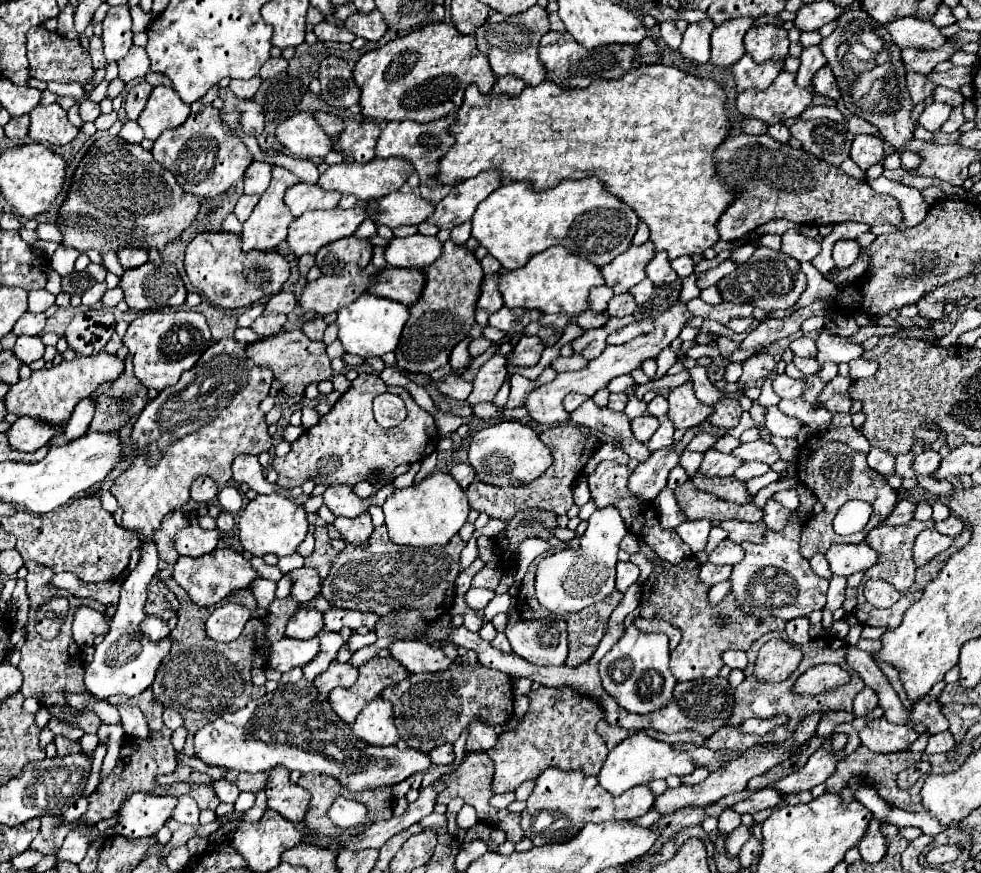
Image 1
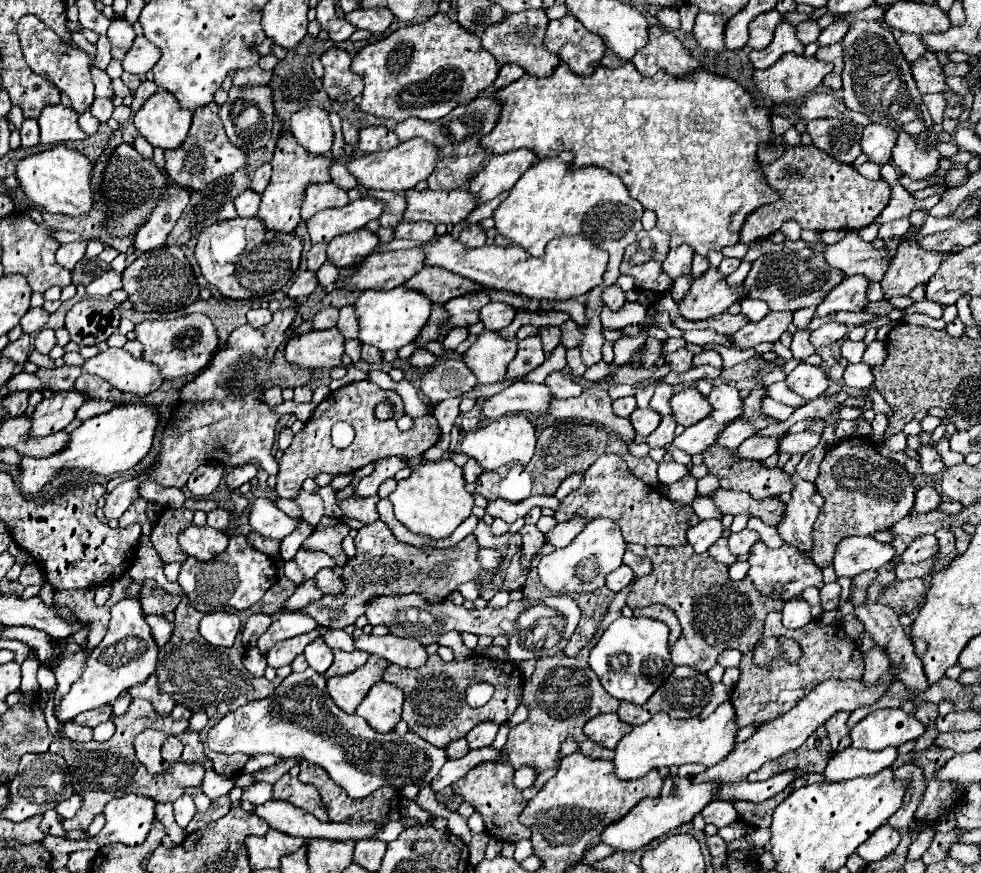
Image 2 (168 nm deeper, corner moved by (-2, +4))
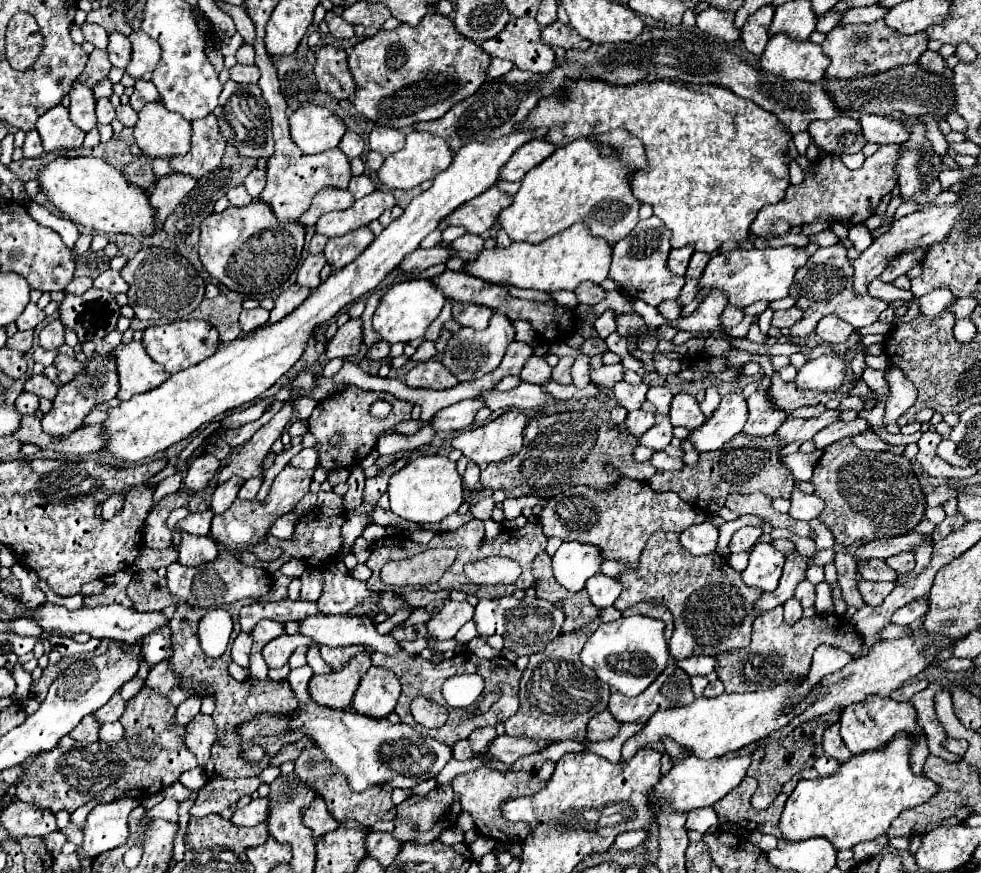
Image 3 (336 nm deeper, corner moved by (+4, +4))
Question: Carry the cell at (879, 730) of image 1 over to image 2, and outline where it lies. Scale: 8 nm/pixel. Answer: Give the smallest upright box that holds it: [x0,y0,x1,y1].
[852,710,924,752]

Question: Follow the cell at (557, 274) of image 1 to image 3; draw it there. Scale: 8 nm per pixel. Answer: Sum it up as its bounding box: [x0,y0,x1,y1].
[462,224,612,292]

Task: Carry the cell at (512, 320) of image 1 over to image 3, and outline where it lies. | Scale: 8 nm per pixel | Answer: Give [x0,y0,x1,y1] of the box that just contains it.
[452,304,494,330]

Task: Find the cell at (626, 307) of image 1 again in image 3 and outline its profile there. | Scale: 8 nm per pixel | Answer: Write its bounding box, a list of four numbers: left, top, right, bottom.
[576,284,606,306]

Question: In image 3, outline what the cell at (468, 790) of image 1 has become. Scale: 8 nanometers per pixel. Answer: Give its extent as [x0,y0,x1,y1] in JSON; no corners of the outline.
[452,768,546,844]

